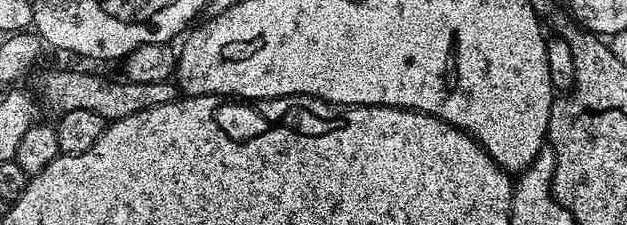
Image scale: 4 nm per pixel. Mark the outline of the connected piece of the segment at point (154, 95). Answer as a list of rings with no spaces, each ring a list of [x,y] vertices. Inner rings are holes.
[[[55,69],[52,73],[45,74],[39,81],[39,93],[41,101],[43,96],[44,103],[55,115],[88,109],[97,111],[97,115],[101,115],[107,123],[125,119],[125,115],[137,115],[137,111],[145,111],[149,107],[161,107],[180,96],[179,87],[174,80],[161,83],[133,83],[126,79],[110,81],[107,77],[82,73],[79,69]]]

